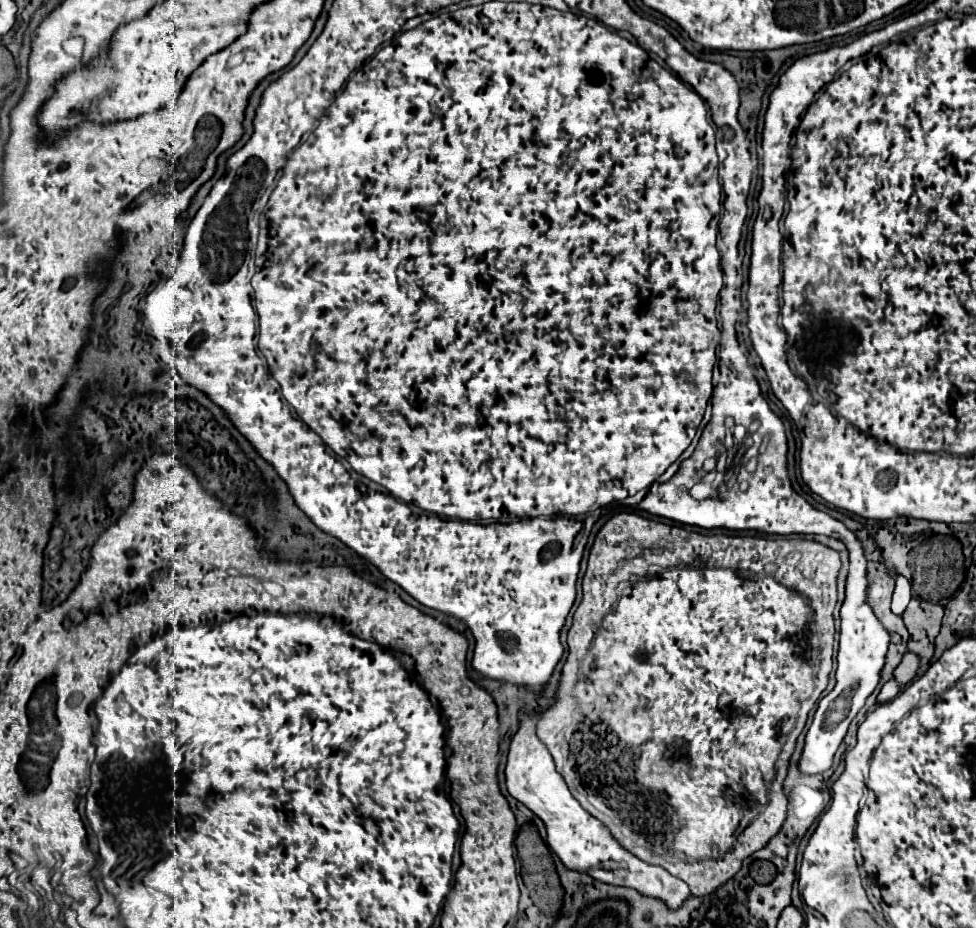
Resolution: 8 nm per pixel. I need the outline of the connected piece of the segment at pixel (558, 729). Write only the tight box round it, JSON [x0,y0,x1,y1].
[537,512,840,896]

